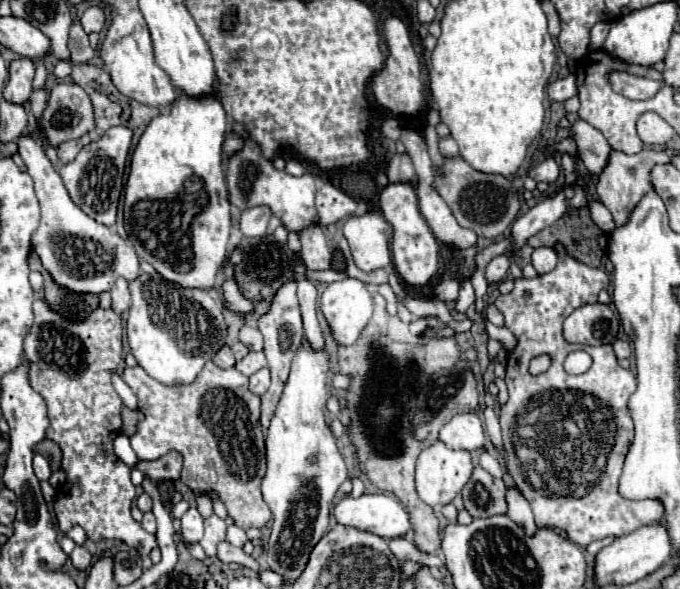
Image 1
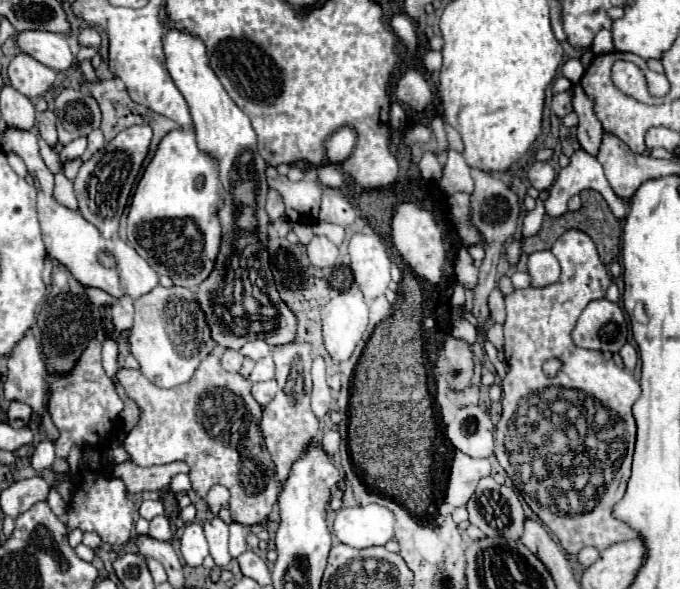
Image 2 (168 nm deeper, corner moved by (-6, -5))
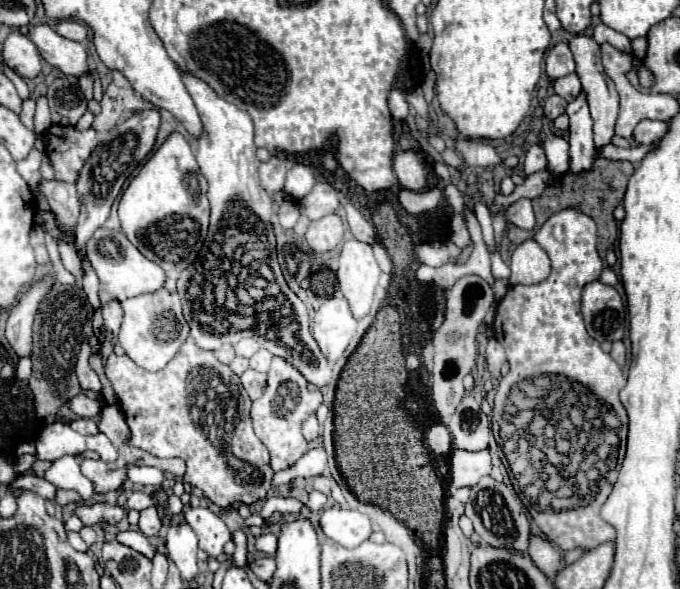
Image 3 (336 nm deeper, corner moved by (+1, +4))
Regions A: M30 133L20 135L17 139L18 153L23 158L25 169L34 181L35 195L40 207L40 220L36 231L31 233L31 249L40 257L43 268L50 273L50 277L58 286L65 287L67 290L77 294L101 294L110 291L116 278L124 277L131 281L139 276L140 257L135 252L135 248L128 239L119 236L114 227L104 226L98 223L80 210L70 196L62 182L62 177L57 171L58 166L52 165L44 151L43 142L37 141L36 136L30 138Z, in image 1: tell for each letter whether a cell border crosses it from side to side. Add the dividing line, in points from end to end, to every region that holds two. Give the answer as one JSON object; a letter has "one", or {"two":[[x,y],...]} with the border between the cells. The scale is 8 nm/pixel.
{"A":"one"}

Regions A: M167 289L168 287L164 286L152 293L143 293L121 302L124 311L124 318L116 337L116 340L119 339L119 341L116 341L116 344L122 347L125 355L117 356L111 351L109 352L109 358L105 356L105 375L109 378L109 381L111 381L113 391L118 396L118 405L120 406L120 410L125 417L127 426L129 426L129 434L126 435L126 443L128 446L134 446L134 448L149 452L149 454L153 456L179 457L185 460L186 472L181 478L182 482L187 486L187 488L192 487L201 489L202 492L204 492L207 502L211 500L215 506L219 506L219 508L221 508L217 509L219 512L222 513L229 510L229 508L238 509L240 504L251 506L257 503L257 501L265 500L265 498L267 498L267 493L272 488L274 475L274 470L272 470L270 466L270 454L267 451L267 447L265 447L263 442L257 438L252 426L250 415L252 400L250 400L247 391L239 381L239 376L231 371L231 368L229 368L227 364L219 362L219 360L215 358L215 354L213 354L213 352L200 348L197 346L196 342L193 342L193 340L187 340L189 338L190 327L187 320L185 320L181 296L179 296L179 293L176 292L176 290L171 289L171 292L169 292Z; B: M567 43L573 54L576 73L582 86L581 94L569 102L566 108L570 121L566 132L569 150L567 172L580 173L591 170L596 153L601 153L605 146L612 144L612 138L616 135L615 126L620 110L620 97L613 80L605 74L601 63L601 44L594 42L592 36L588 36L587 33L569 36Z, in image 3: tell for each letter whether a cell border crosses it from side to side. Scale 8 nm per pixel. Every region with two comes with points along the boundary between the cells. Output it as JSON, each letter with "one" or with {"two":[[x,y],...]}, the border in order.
{"A":{"two":[[187,340],[162,369],[154,372],[141,368],[128,355],[125,355]]},"B":{"two":[[582,90],[592,122],[592,142],[596,152]]}}

